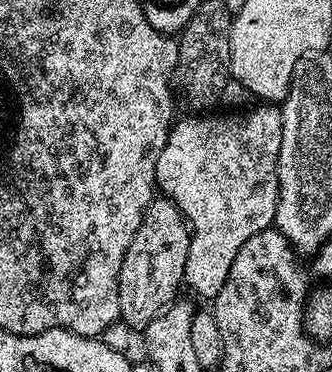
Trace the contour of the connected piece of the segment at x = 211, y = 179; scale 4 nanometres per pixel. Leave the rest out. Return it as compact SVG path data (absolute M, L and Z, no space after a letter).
M258 103L255 109L247 113L222 113L219 117L214 115L190 115L183 121L175 120L170 126L170 133L166 136L164 147L160 151L160 159L156 159L154 184L161 196L167 197L182 212L190 226L190 246L188 247L188 263L184 267L184 285L191 289L198 297L212 299L220 295L220 287L224 287L224 279L228 279L228 271L232 271L232 263L236 263L236 255L252 235L260 235L260 231L271 228L278 206L278 160L280 159L280 143L282 142L282 110L274 103Z

